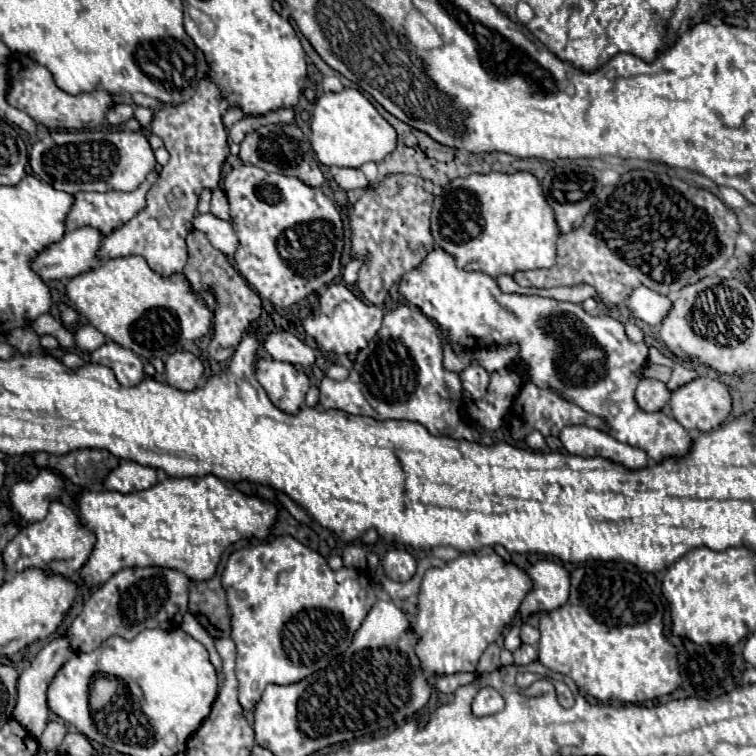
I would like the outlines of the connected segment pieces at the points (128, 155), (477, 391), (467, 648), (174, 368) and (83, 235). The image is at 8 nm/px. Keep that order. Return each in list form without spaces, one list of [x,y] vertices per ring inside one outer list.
[[[53,131],[45,139],[33,143],[29,153],[29,165],[35,175],[65,193],[79,191],[133,191],[137,189],[147,173],[157,165],[153,149],[141,131]]]
[[[471,363],[465,371],[459,373],[461,381],[463,381],[463,389],[473,397],[473,399],[481,399],[487,391],[487,385],[489,385],[489,373],[477,365],[477,363]]]
[[[463,553],[445,567],[429,569],[419,589],[417,615],[411,619],[421,671],[433,675],[475,673],[481,653],[513,621],[529,589],[527,573],[513,563],[505,563],[497,553]]]
[[[177,351],[165,361],[165,373],[171,387],[193,391],[203,377],[203,363],[189,351]]]
[[[81,227],[65,233],[59,243],[49,245],[31,261],[33,271],[43,281],[69,279],[85,269],[93,269],[97,259],[97,249],[101,247],[101,233],[93,227]]]

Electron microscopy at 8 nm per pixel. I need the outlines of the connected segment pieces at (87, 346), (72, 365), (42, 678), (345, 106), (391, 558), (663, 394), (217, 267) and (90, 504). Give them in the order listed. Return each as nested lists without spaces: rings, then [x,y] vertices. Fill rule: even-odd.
[[[79,325],[79,327],[75,327],[73,337],[75,337],[77,349],[81,349],[81,351],[93,351],[93,349],[97,349],[97,345],[103,345],[107,341],[105,335],[99,333],[91,325]]]
[[[65,351],[63,357],[61,357],[61,363],[74,371],[81,367],[81,365],[84,365],[85,361],[75,351]]]
[[[61,635],[57,639],[53,639],[51,643],[47,643],[39,655],[33,659],[31,667],[27,667],[21,675],[19,675],[19,683],[17,683],[17,705],[13,711],[13,717],[25,727],[29,729],[29,733],[33,733],[33,737],[41,737],[45,725],[47,725],[47,687],[53,681],[53,677],[57,675],[57,671],[71,659],[73,649],[71,649],[71,639],[67,635]]]
[[[343,89],[341,93],[323,93],[323,97],[317,99],[311,117],[311,147],[321,165],[359,169],[369,161],[381,161],[395,149],[395,143],[395,129],[357,89]]]
[[[391,549],[381,561],[383,571],[393,581],[409,581],[415,575],[415,559],[405,549]]]
[[[641,379],[637,389],[635,389],[635,401],[639,405],[639,409],[653,413],[653,411],[661,411],[667,401],[671,397],[671,391],[667,389],[665,383],[657,381],[657,379]]]
[[[197,229],[189,231],[187,247],[189,247],[189,259],[183,269],[183,275],[191,283],[193,291],[211,289],[215,295],[215,301],[217,301],[215,311],[213,311],[213,337],[207,347],[209,357],[215,361],[229,361],[233,355],[231,351],[241,343],[243,333],[249,329],[249,325],[253,321],[259,319],[261,299],[247,285],[247,281],[237,273],[237,269],[231,265],[231,261],[219,249],[213,249],[213,245],[209,245],[209,239],[201,231],[197,231]]]
[[[205,475],[205,477],[183,477],[183,479],[173,479],[173,477],[167,477],[159,483],[155,483],[153,487],[145,489],[145,491],[135,491],[135,493],[117,493],[117,491],[79,491],[77,497],[75,497],[75,503],[77,503],[77,517],[79,517],[79,523],[83,527],[87,527],[89,531],[95,533],[97,541],[93,545],[93,551],[87,559],[87,563],[81,567],[81,581],[85,587],[97,587],[97,585],[103,585],[111,575],[115,575],[117,571],[125,569],[125,567],[149,567],[149,565],[155,565],[155,567],[169,567],[169,569],[177,569],[177,571],[183,571],[189,579],[193,581],[207,581],[209,577],[215,575],[217,571],[217,563],[223,555],[223,551],[237,543],[239,539],[251,539],[251,537],[257,537],[257,539],[263,539],[269,535],[269,529],[273,527],[275,519],[277,519],[277,507],[271,505],[269,501],[263,501],[259,497],[247,497],[243,495],[239,489],[235,487],[227,487],[227,483],[223,483],[219,477],[215,475]]]

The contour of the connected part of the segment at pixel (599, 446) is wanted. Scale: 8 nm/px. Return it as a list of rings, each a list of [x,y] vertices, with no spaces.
[[[569,425],[563,427],[559,439],[572,455],[581,457],[609,457],[611,461],[621,461],[621,465],[633,465],[633,469],[641,469],[647,465],[647,453],[643,449],[631,447],[627,443],[617,441],[605,431],[591,429],[585,425]]]

